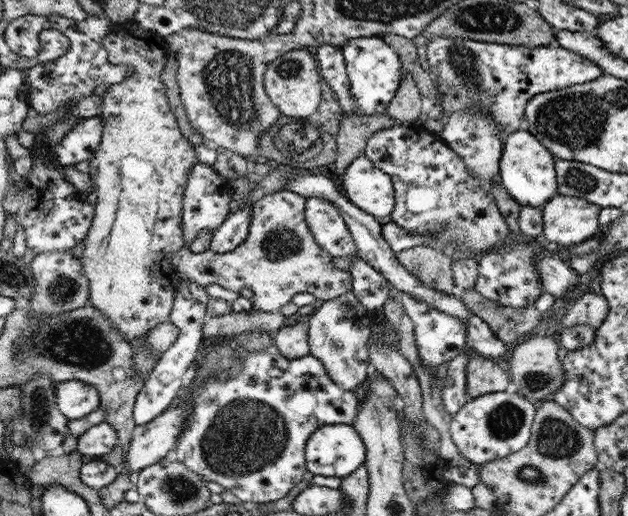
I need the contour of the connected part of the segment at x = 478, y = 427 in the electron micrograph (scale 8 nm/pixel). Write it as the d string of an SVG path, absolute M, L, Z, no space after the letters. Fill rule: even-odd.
M512 390L492 392L470 399L456 415L452 416L449 424L452 441L464 458L476 465L486 464L496 459L502 460L505 456L518 452L529 444L536 405L522 394Z

